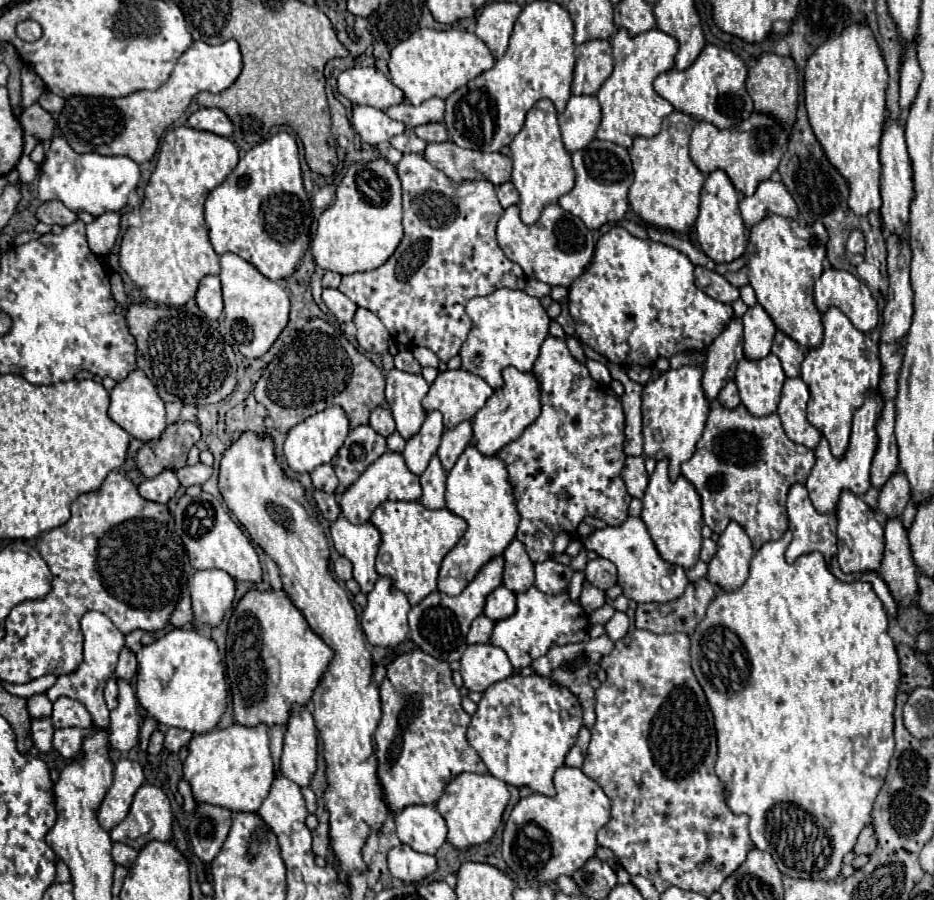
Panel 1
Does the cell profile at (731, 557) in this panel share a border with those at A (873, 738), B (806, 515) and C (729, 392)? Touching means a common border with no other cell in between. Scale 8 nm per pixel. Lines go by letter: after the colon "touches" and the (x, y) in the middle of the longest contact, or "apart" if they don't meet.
A: touches (744, 580)
B: apart
C: apart

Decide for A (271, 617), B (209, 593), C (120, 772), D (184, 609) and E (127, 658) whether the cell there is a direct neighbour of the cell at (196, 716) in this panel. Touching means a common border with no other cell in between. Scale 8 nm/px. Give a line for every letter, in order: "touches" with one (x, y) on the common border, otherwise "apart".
A: touches (225, 680)
B: touches (196, 629)
C: apart
D: touches (181, 627)
E: touches (136, 666)

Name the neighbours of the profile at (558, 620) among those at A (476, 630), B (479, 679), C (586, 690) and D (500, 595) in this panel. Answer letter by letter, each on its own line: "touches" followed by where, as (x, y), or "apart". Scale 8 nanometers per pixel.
A: touches (491, 633)
B: touches (504, 653)
C: touches (559, 644)
D: touches (513, 613)

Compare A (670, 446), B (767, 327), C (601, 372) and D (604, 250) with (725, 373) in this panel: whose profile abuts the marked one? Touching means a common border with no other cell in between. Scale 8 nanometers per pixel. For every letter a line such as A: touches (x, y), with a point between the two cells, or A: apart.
A: touches (702, 386)
B: touches (743, 338)
C: apart
D: touches (720, 332)

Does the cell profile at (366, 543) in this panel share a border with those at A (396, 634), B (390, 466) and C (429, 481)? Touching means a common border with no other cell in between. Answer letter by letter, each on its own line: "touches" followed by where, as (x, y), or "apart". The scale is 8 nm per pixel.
A: touches (373, 587)
B: touches (353, 523)
C: apart

